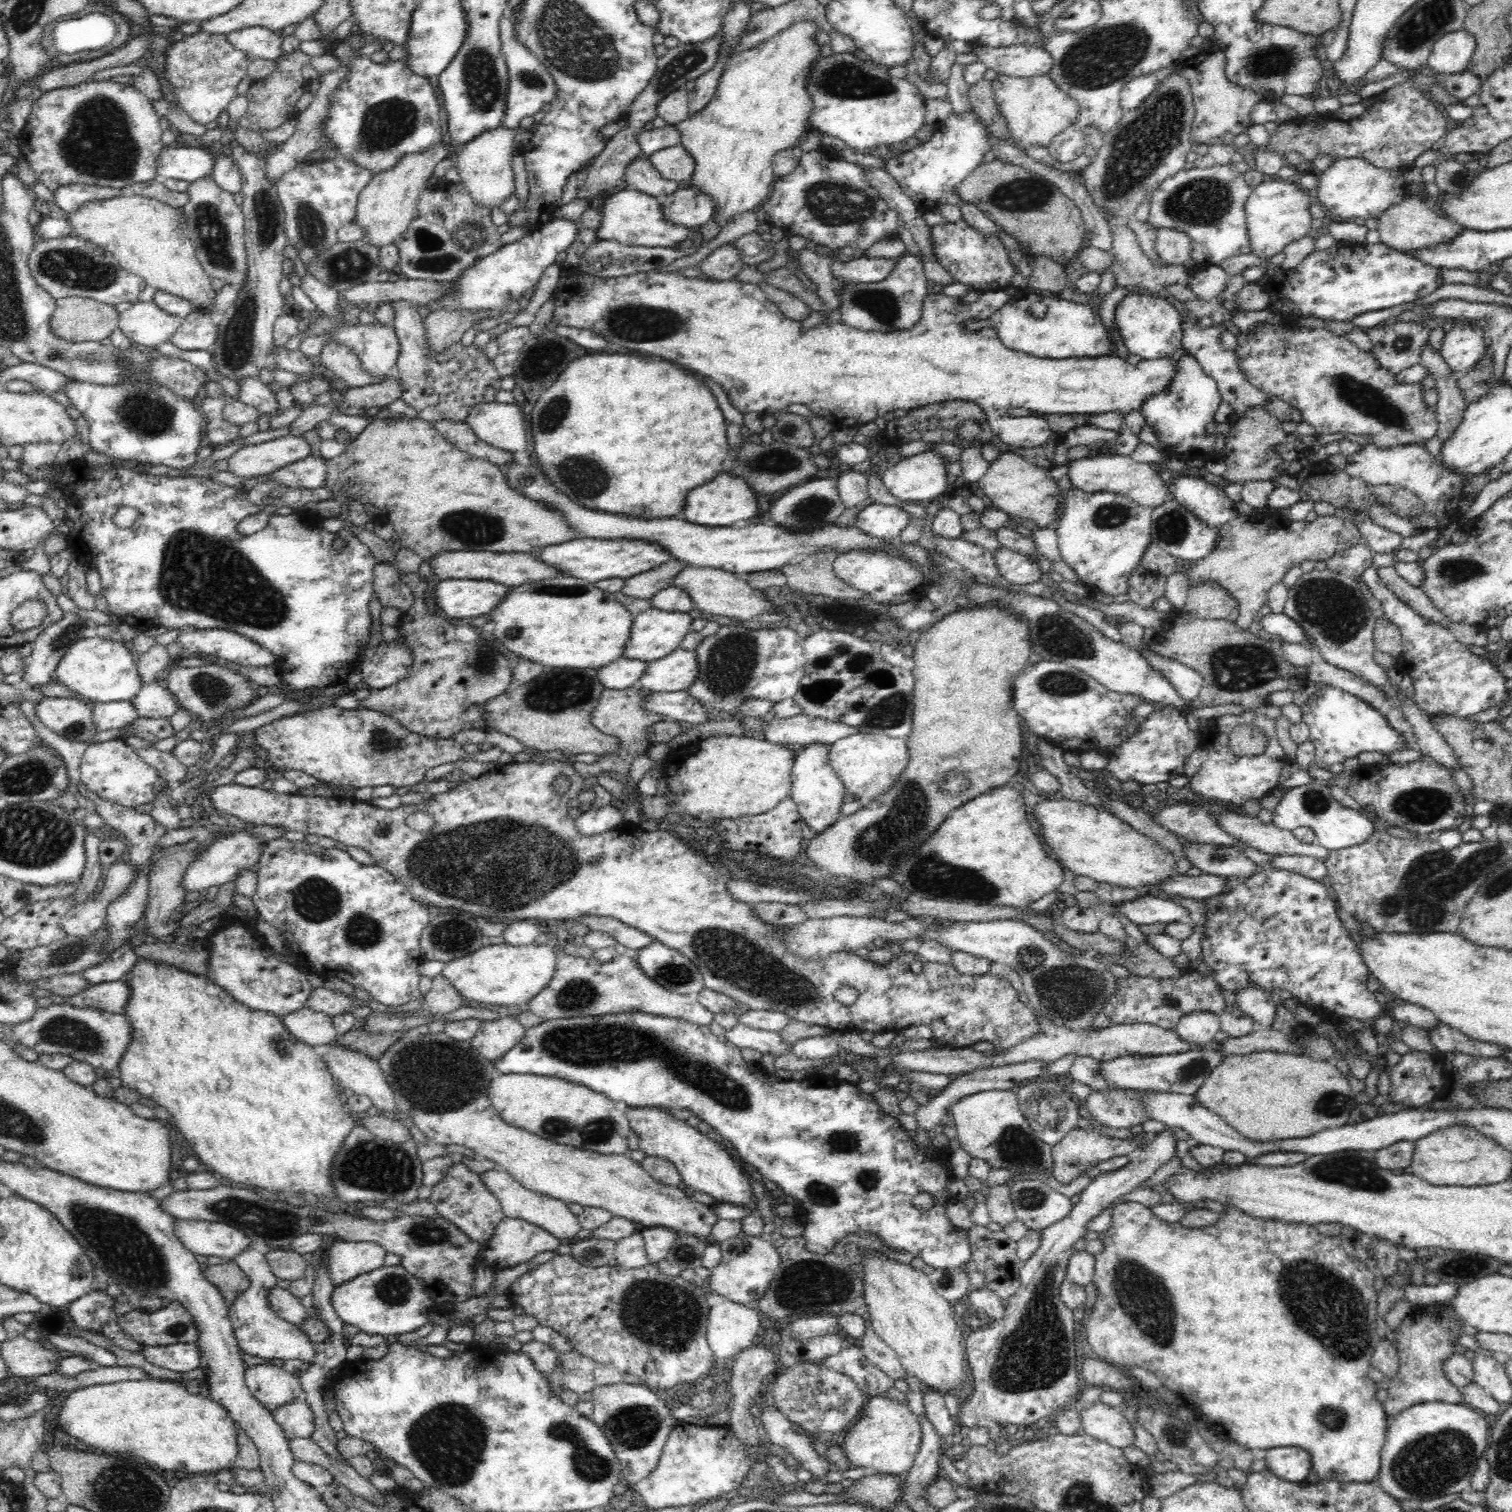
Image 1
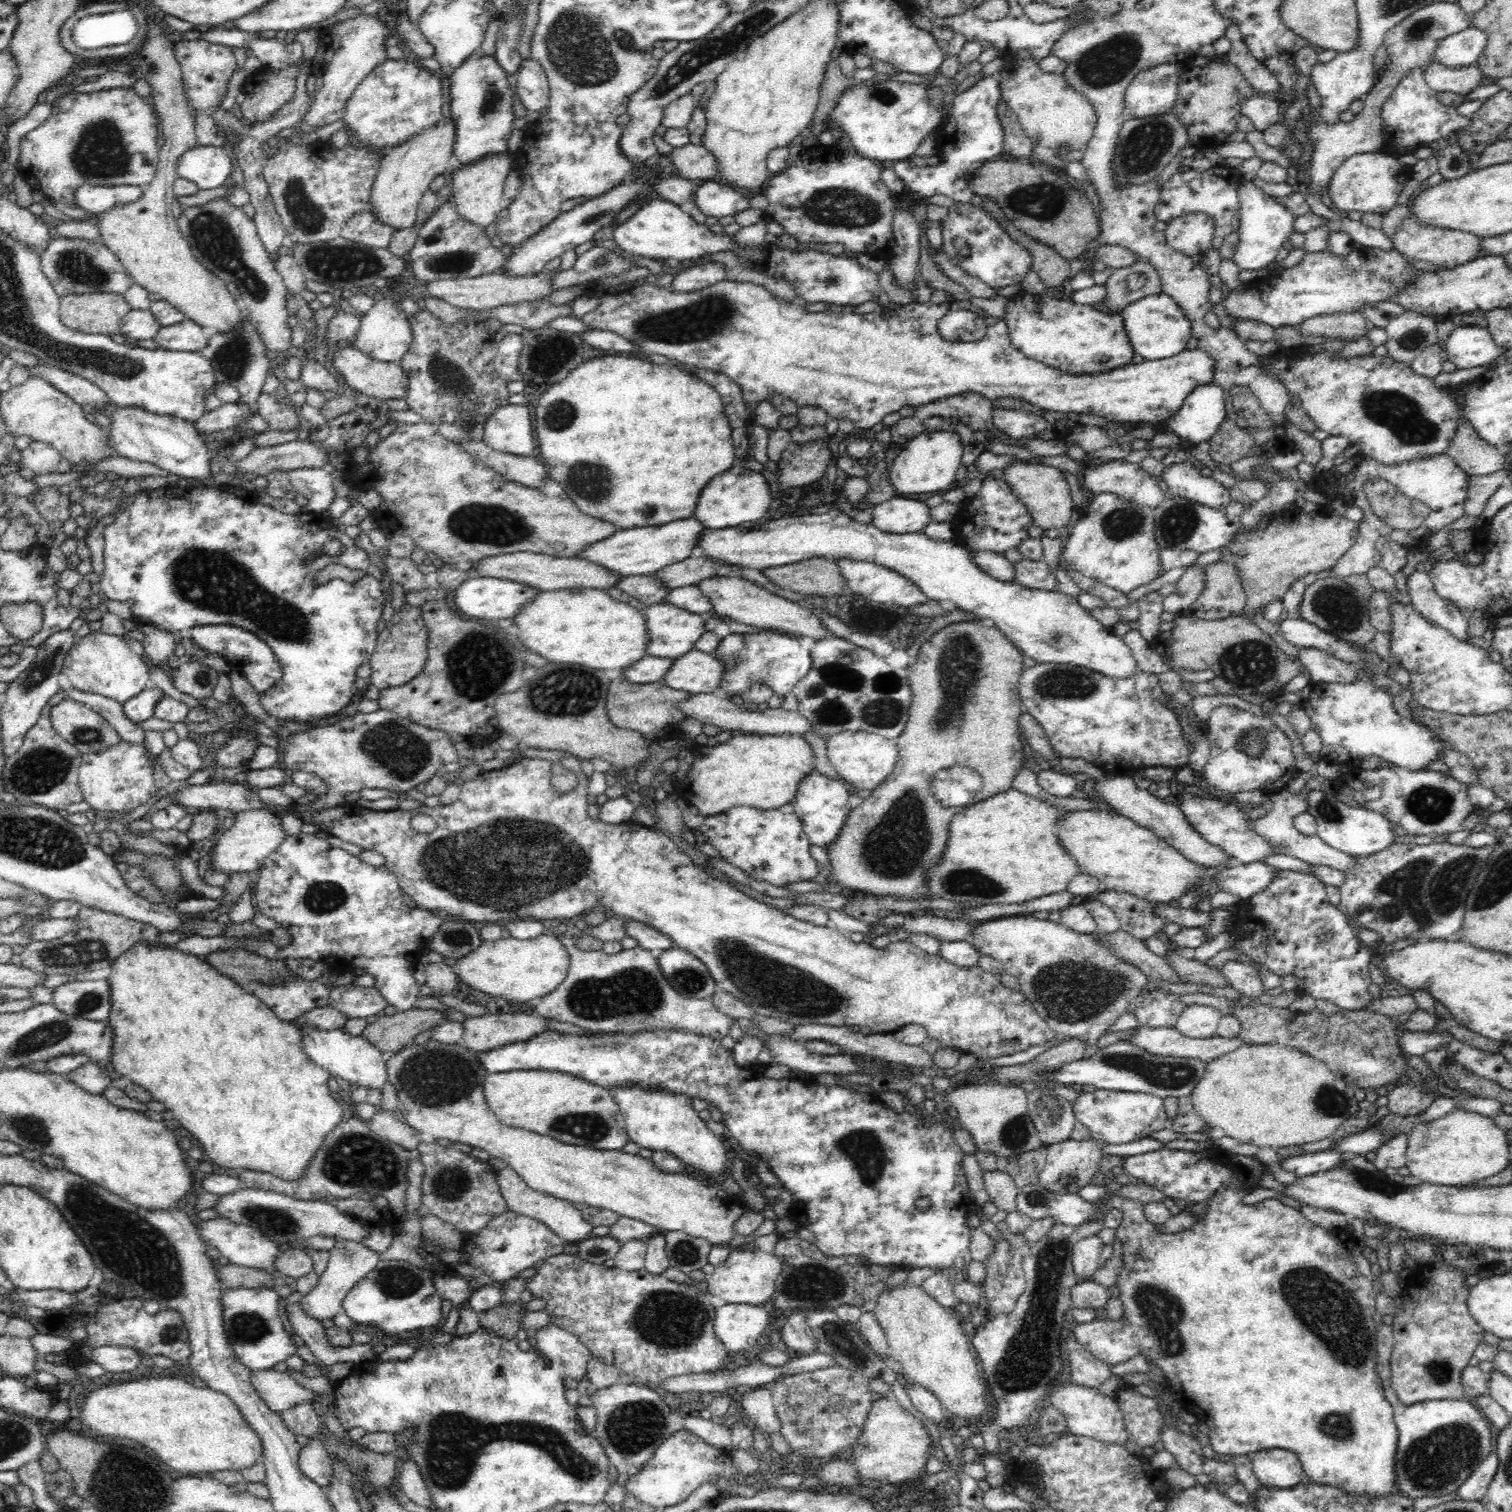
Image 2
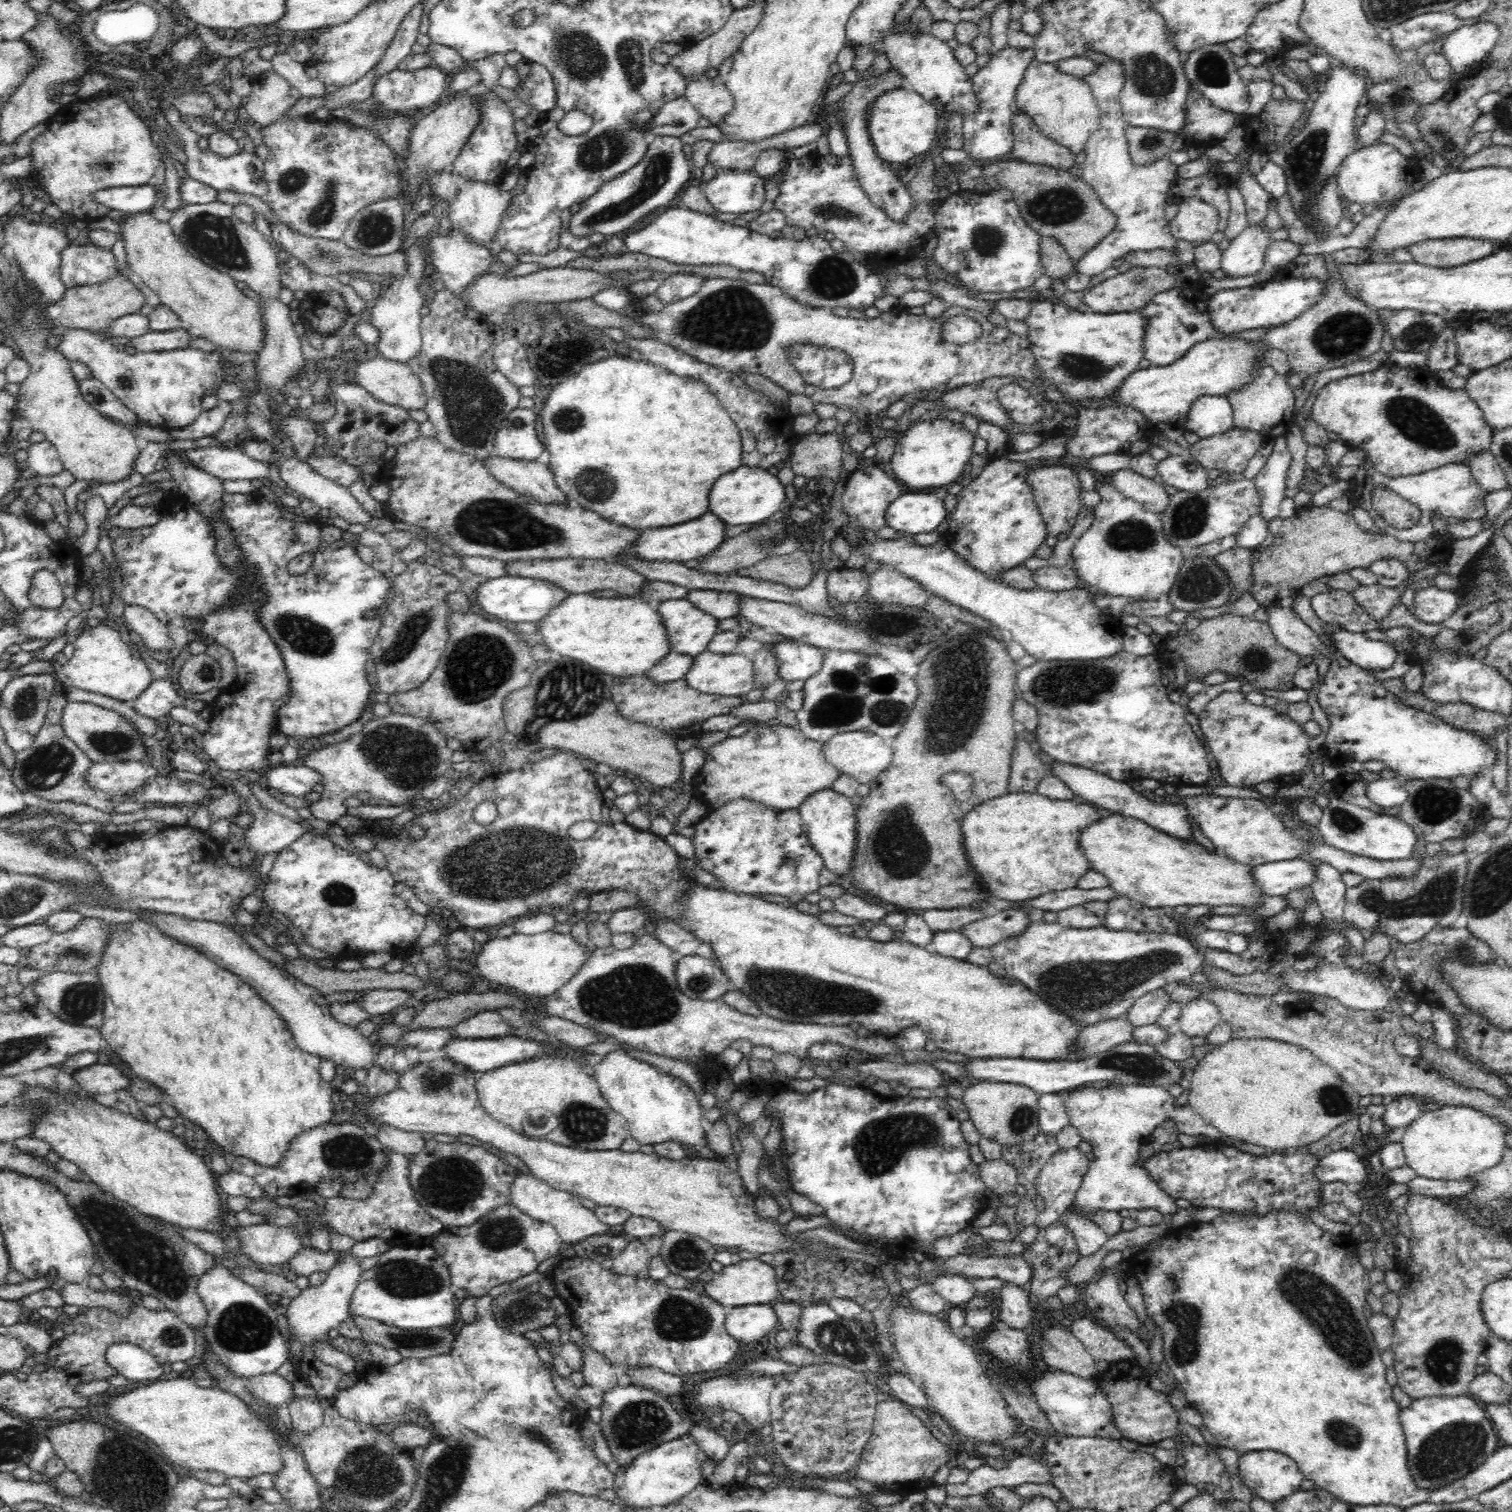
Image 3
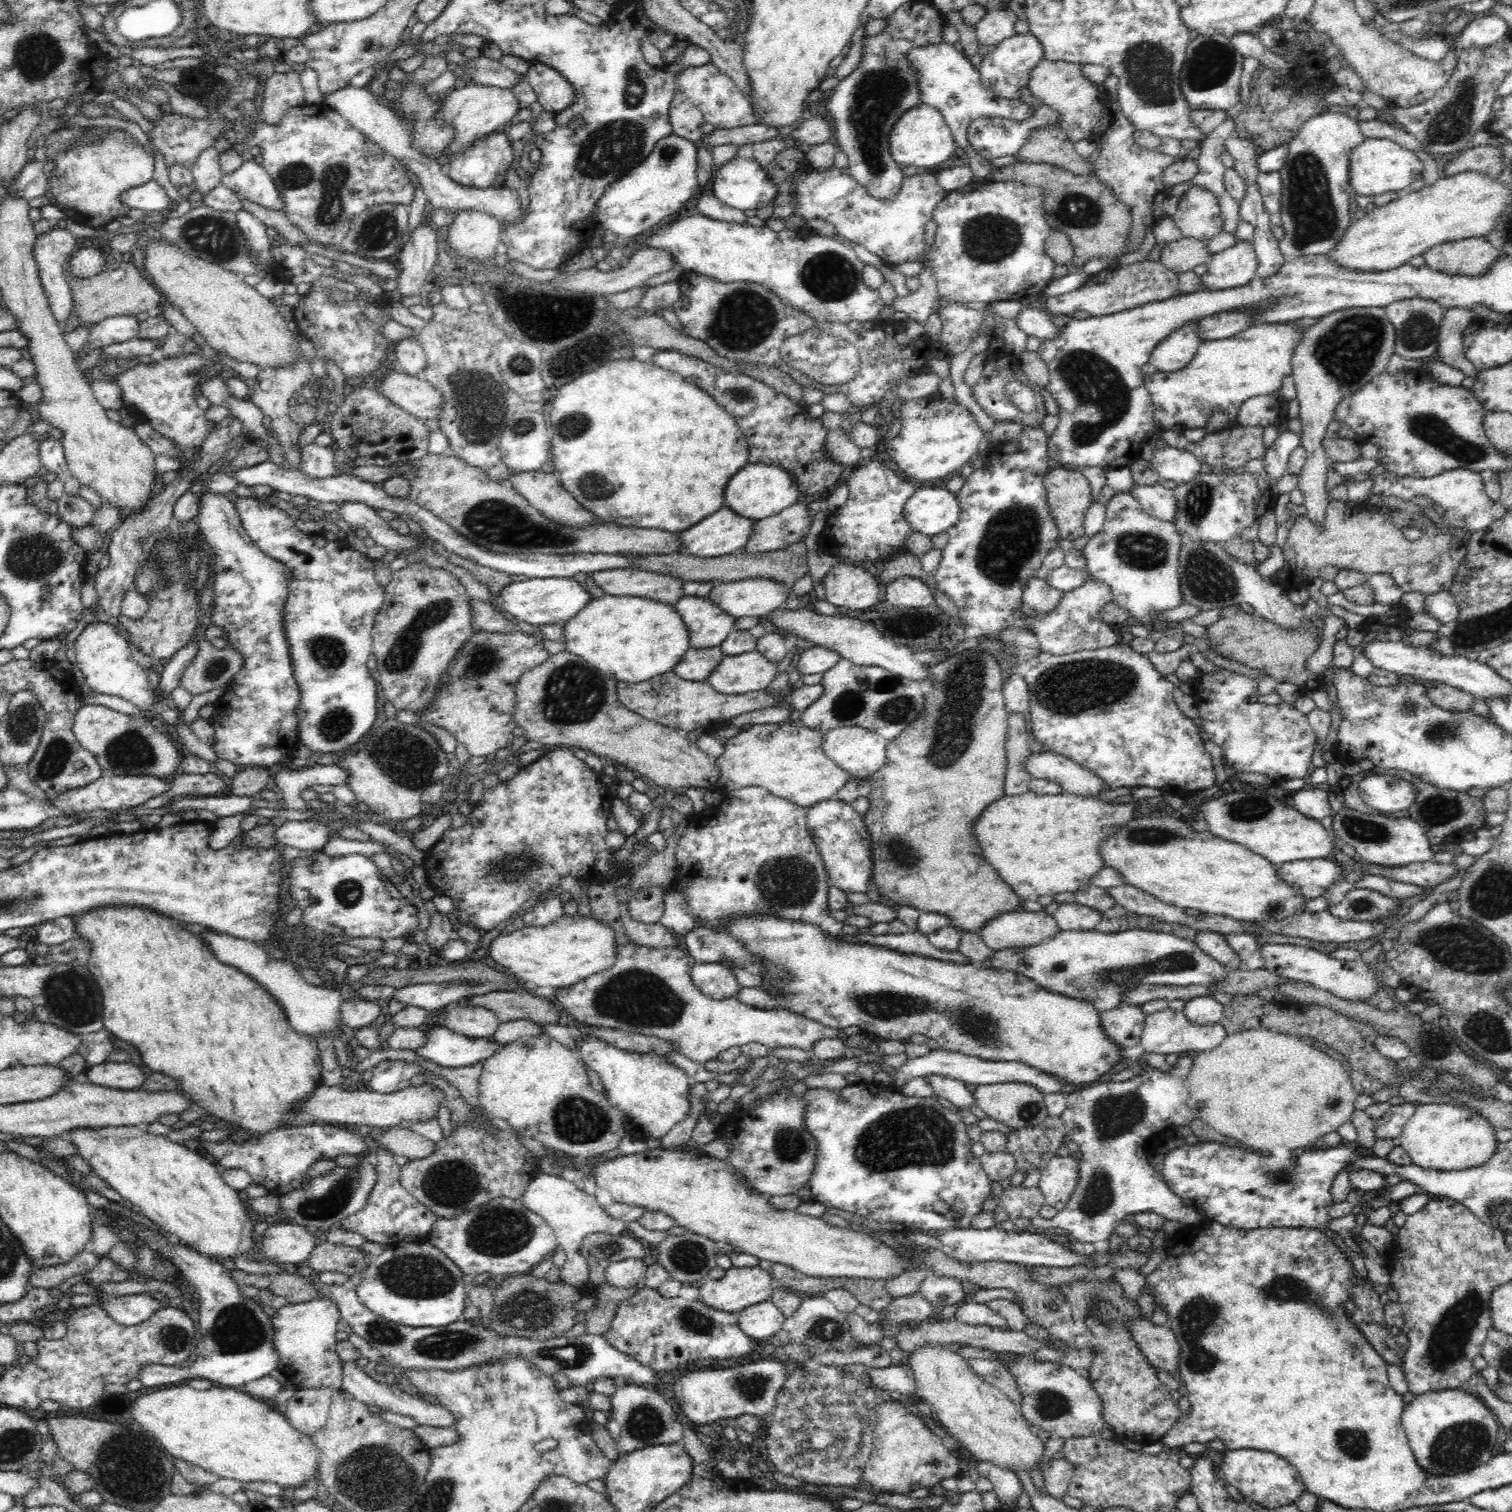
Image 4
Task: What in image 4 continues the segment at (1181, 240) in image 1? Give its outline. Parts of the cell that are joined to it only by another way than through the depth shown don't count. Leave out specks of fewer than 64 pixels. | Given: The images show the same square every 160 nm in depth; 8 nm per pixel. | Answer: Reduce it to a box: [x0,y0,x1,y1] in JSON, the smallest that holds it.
[1173,186,1224,242]

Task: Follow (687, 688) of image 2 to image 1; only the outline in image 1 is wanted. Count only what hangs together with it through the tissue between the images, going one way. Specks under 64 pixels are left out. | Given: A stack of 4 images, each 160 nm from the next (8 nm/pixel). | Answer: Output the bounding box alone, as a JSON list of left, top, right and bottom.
[638,648,698,692]

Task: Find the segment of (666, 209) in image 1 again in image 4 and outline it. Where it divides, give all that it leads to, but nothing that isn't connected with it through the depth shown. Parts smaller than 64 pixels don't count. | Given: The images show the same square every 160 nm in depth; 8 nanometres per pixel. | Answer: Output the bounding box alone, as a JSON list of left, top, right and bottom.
[712,156,778,211]

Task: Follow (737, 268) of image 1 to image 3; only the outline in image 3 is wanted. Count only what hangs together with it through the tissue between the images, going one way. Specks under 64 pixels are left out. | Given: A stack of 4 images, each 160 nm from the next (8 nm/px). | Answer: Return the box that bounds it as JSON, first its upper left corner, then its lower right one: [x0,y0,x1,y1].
[654,273,704,305]

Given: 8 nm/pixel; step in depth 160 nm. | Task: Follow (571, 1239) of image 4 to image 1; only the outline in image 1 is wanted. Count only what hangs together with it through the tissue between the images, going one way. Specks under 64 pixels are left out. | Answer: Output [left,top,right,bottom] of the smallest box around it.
[480,1167,582,1239]

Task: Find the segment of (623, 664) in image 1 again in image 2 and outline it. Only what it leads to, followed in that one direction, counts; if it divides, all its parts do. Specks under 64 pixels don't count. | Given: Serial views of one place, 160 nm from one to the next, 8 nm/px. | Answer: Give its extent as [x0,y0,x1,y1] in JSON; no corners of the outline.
[620,656,674,684]

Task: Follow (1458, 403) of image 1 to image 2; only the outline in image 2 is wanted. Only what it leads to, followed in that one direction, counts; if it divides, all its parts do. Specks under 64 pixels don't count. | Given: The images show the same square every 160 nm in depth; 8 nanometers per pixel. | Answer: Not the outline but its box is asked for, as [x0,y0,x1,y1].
[1443,416,1504,476]

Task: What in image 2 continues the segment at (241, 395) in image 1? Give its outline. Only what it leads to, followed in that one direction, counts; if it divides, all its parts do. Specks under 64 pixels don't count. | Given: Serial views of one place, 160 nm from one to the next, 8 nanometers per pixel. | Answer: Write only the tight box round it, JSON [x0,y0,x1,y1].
[256,392,299,431]

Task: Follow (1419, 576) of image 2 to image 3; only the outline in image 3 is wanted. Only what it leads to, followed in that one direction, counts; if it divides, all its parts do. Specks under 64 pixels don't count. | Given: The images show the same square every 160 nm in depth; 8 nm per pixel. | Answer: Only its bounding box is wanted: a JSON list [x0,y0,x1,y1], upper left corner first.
[1413,584,1460,624]

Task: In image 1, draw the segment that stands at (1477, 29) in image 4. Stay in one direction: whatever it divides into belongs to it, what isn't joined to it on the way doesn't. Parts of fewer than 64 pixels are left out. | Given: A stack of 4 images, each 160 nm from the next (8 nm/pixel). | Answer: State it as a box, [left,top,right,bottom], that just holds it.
[1427,31,1476,74]

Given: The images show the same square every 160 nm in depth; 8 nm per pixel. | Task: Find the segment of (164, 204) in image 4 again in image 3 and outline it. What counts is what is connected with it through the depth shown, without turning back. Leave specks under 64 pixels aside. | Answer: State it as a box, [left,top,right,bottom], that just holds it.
[92,183,156,213]

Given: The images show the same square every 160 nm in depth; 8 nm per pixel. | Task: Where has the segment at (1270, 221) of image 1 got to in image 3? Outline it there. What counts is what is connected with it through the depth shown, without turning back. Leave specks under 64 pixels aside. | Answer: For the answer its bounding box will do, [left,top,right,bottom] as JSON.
[1220,225,1273,278]

